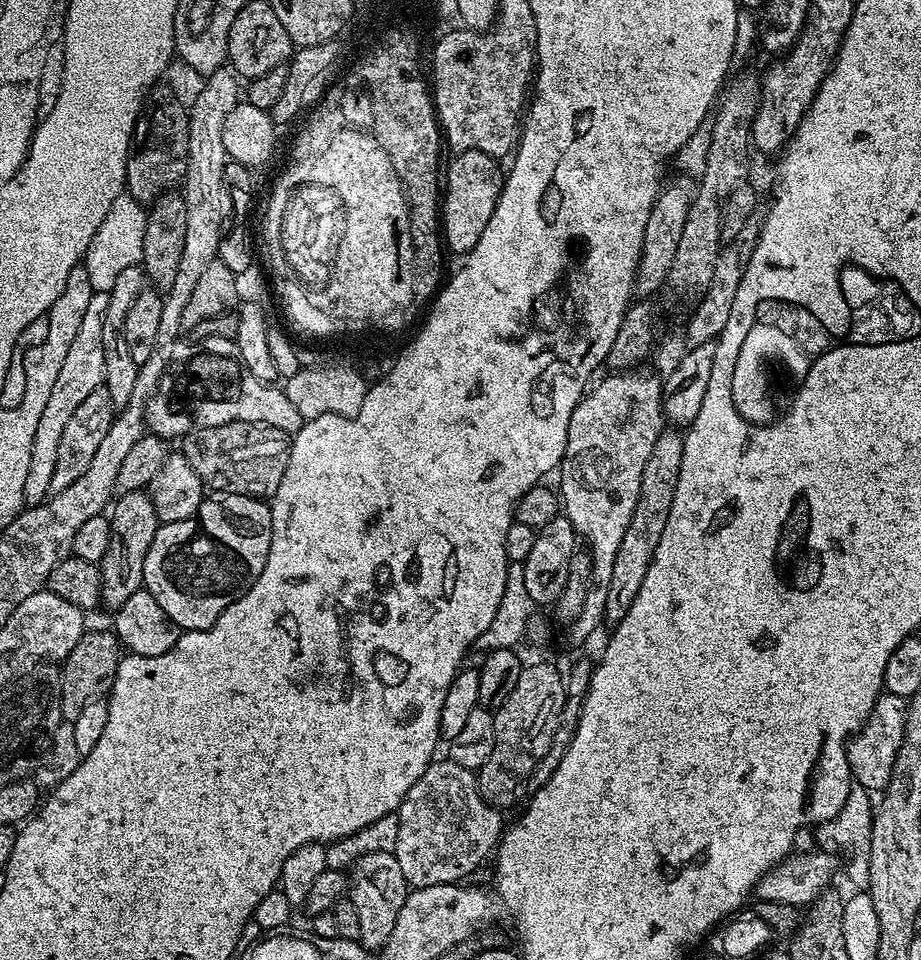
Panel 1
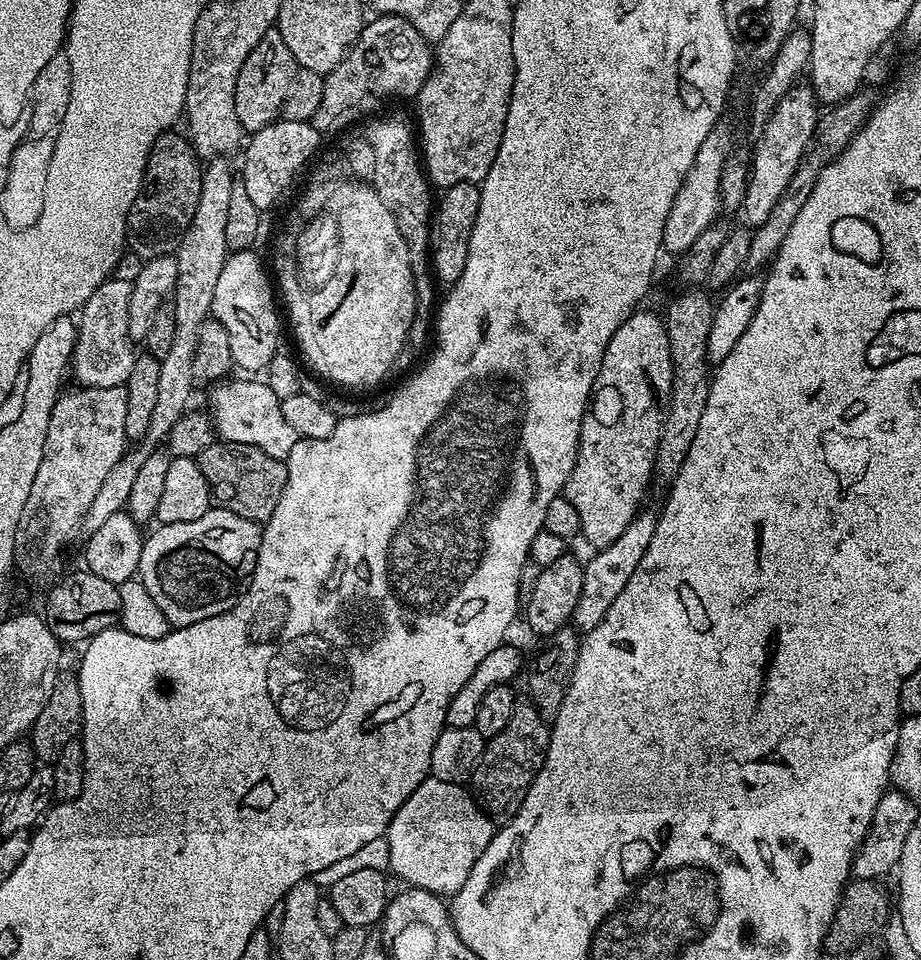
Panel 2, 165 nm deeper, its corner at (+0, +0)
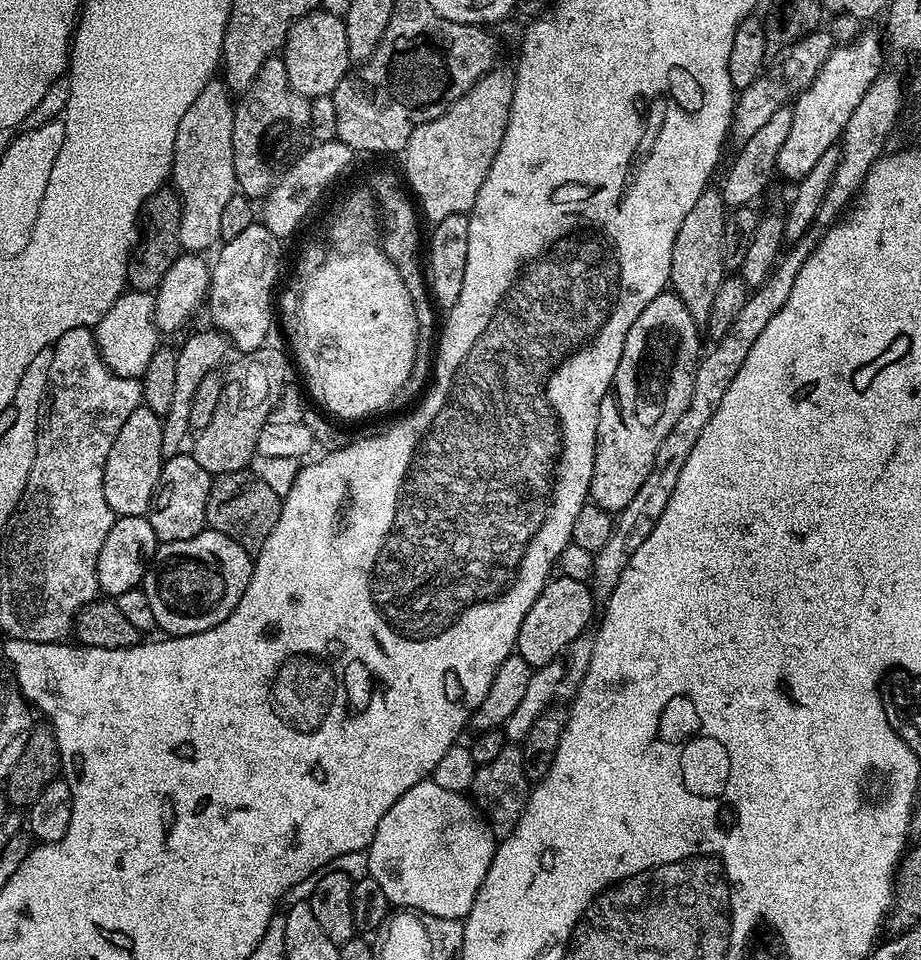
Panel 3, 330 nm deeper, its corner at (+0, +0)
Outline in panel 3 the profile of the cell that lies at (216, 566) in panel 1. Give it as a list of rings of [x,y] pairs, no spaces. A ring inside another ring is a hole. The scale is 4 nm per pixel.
[[[205,530],[182,542],[160,544],[142,585],[154,609],[156,628],[168,636],[185,636],[218,626],[238,606],[252,577],[253,563],[249,549],[221,532]]]

